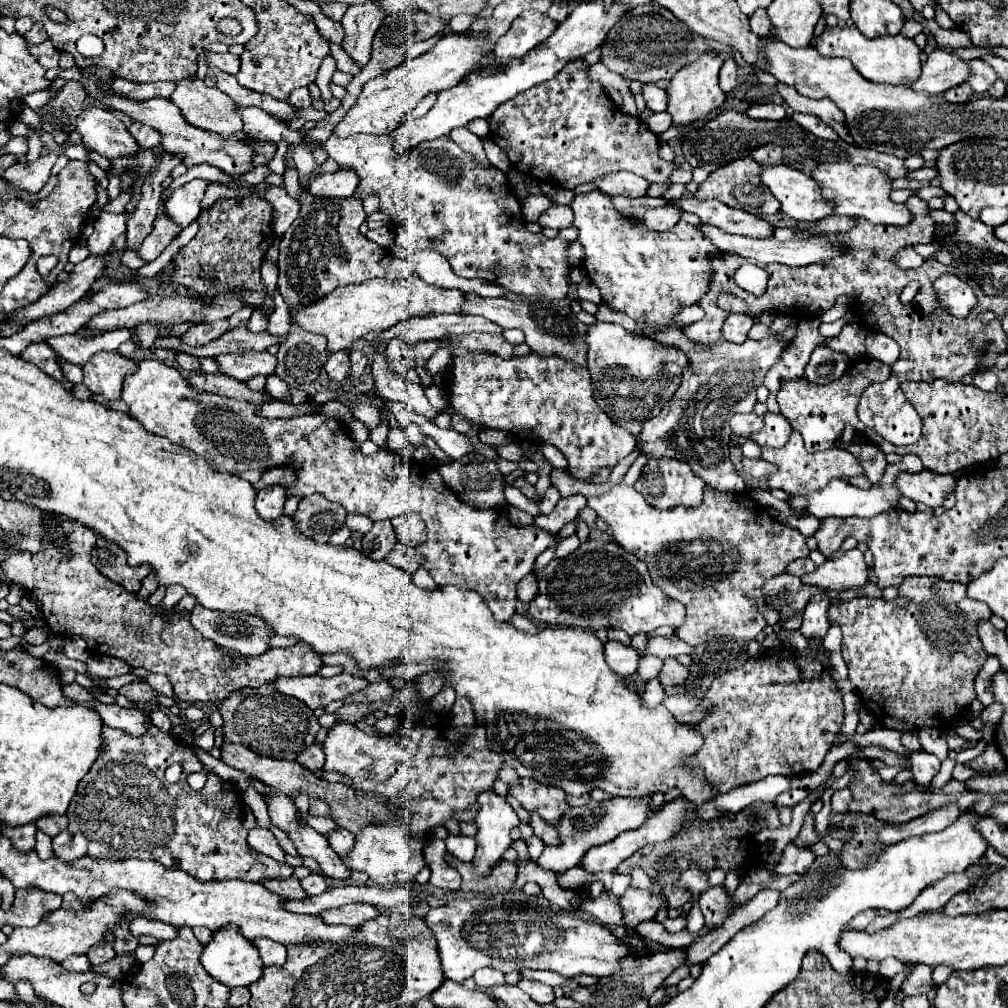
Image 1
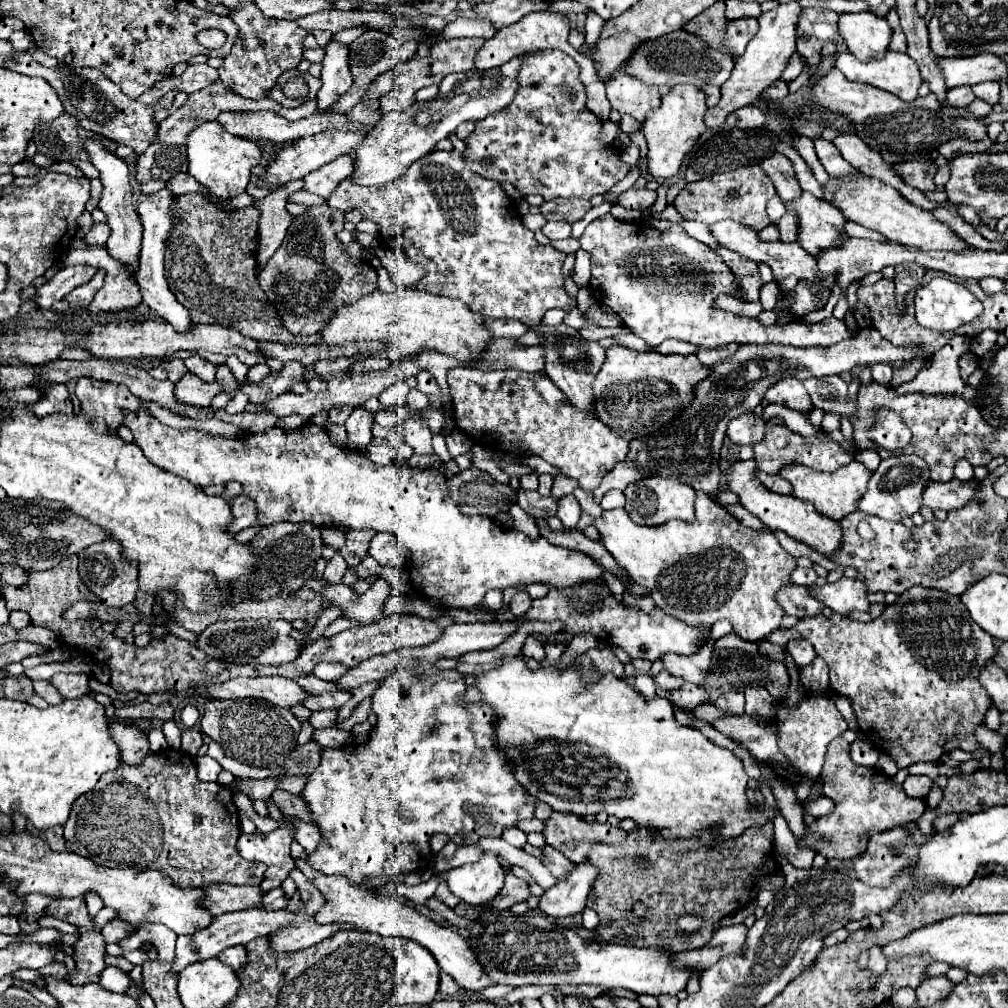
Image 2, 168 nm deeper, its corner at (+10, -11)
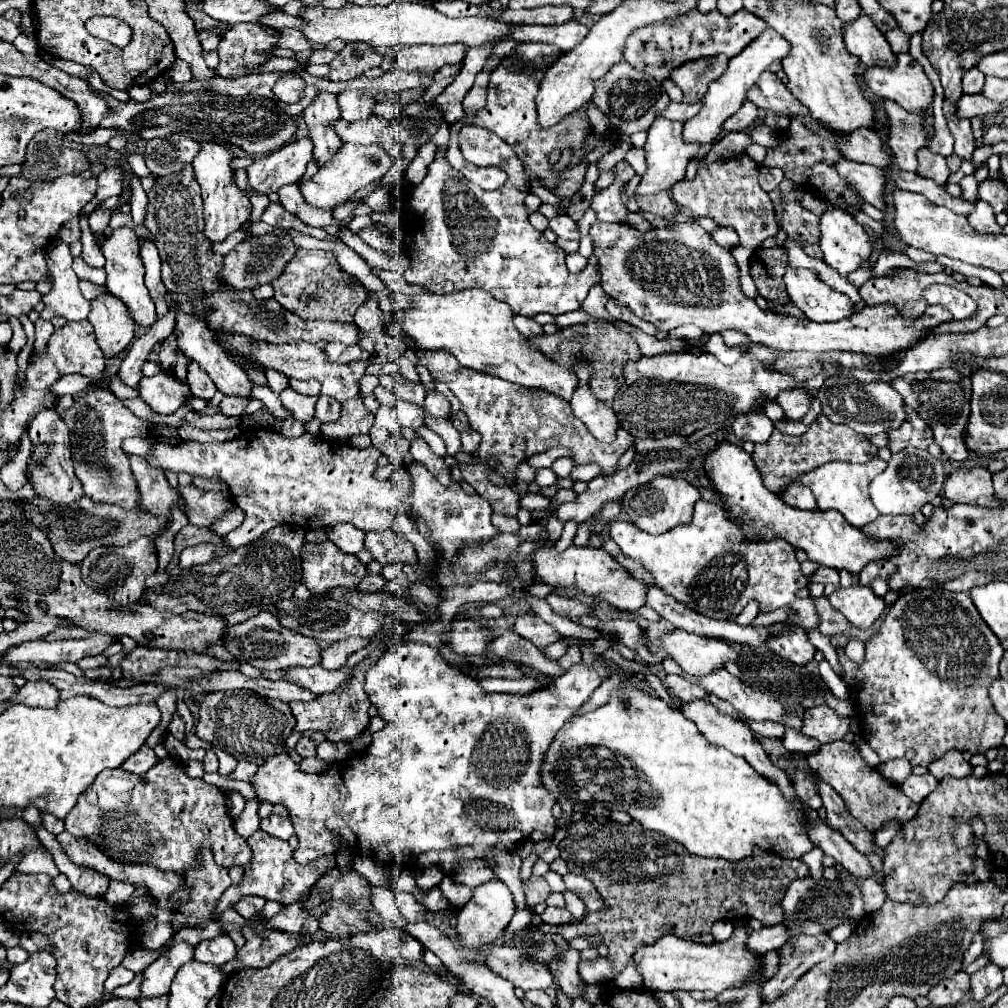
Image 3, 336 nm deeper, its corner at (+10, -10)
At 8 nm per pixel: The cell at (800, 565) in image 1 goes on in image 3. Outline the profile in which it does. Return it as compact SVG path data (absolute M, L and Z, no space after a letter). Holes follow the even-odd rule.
M820 567L820 569L812 575L810 583L824 583L824 585L832 583L832 585L838 585L838 583L840 583L840 575L838 575L838 571L836 571L836 569Z

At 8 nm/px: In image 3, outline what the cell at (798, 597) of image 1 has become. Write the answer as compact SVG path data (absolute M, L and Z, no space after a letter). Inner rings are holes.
M826 597L814 599L814 603L816 603L818 615L822 619L820 627L818 627L822 631L822 635L832 637L832 635L838 635L838 633L846 633L850 629L848 619L844 619L840 613L836 613L836 609L832 609L832 605L828 605Z

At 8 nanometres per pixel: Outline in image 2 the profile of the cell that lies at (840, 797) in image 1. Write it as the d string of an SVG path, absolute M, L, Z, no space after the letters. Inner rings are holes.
M820 796L820 798L806 804L806 812L810 812L814 818L822 818L822 816L830 814L832 810L834 810L834 802L826 796Z

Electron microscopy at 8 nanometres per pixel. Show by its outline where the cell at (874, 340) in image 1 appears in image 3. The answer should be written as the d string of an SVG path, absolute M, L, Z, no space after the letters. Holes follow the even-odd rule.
M938 369L932 373L912 373L906 377L896 377L892 381L894 389L900 391L906 405L916 409L924 421L934 431L934 441L942 447L942 453L948 459L964 461L970 457L970 451L964 445L964 429L970 415L970 377L962 375L956 369Z

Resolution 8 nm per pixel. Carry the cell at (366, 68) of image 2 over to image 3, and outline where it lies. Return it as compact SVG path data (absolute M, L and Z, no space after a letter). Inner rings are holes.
M348 43L342 51L338 51L336 59L330 63L330 75L332 81L348 81L358 75L362 75L366 69L378 67L382 63L382 57L374 53L370 45L364 43Z

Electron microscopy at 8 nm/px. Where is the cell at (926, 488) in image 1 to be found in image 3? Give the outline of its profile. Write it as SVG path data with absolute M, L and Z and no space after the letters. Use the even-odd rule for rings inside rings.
M984 467L954 469L952 475L946 479L944 495L954 503L970 503L996 509L1004 507L1004 503L994 495L992 473Z

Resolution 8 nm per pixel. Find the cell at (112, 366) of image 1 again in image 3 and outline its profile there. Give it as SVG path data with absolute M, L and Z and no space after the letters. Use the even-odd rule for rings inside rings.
M92 387L76 397L74 405L60 413L72 433L72 461L76 477L82 483L84 495L88 495L96 503L120 505L124 509L136 509L136 501L140 499L136 493L136 481L130 471L128 455L122 451L124 437L146 437L150 433L150 425L138 419L122 401L104 387Z

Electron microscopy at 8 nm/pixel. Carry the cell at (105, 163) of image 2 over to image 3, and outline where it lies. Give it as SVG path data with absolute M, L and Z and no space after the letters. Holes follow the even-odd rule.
M122 227L118 231L114 231L102 245L102 253L106 257L106 289L118 297L126 307L128 307L128 315L132 315L132 321L140 327L150 327L156 321L156 309L154 303L148 295L148 289L144 285L144 265L140 259L140 249L138 249L138 241L136 241L136 233L128 227Z

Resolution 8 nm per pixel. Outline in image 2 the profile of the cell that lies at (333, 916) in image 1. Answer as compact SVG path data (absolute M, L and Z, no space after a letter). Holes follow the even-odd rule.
M298 914L290 926L270 934L270 944L272 944L272 950L276 950L276 952L302 950L302 948L308 948L308 946L322 942L324 938L336 934L338 930L340 930L338 922L318 924L314 920L314 916Z

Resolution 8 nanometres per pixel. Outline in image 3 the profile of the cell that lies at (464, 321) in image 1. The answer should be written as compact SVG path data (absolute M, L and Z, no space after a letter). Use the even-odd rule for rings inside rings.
M514 317L514 325L518 327L518 331L526 337L536 337L542 333L542 325L538 325L534 319L530 317Z

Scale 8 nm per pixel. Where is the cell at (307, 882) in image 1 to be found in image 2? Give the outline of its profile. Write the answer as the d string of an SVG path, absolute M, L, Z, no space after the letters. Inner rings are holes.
M282 888L266 892L266 896L262 898L262 908L266 910L280 910L280 908L286 908L288 904L290 904L290 898L286 898Z

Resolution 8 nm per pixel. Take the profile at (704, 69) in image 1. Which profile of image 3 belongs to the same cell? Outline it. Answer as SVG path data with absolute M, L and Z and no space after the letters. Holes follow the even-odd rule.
M654 119L652 127L648 129L648 141L644 145L646 151L646 173L642 175L642 181L636 189L636 195L652 195L652 193L660 193L660 191L668 191L674 183L678 183L680 179L684 179L686 175L686 165L690 159L694 159L698 155L700 145L688 145L682 139L682 123L678 121L668 121L668 119Z

